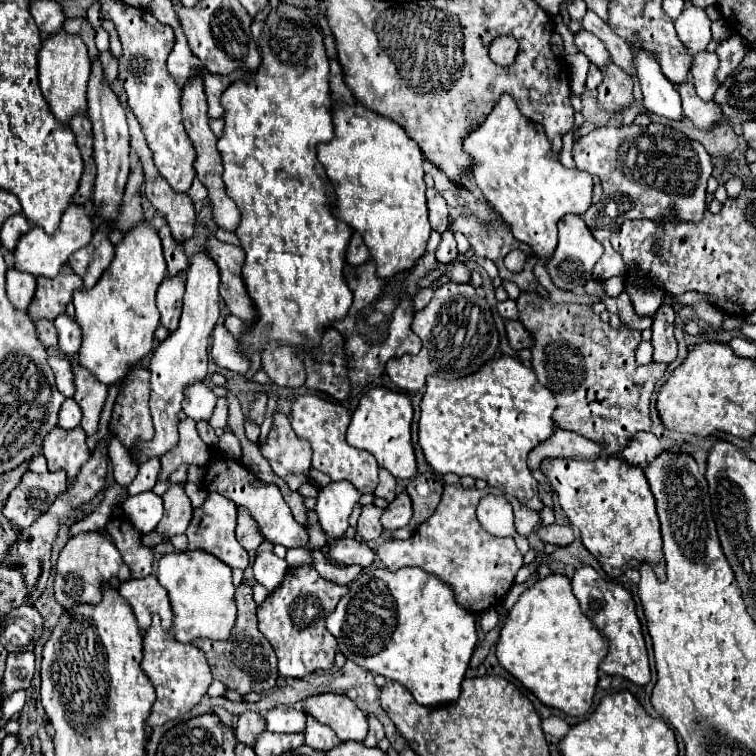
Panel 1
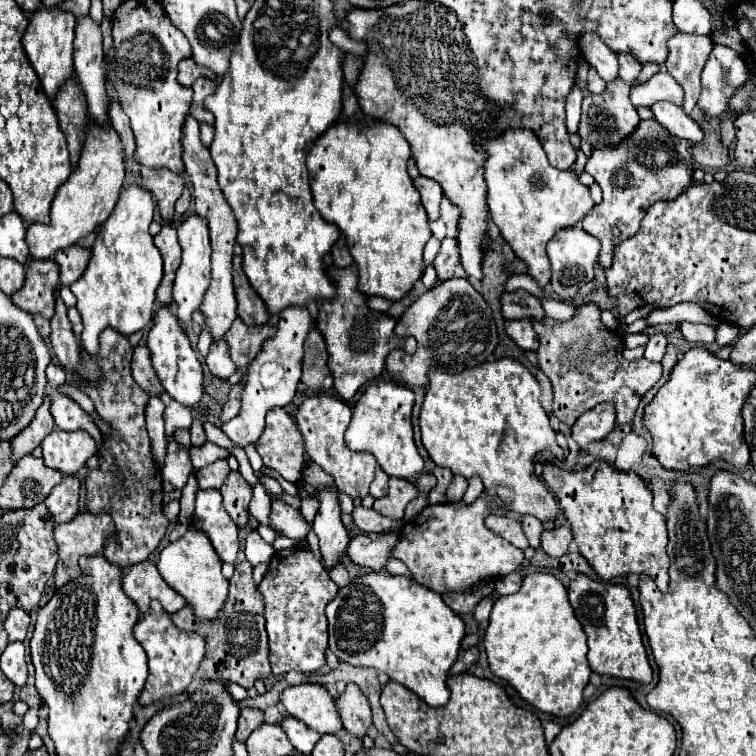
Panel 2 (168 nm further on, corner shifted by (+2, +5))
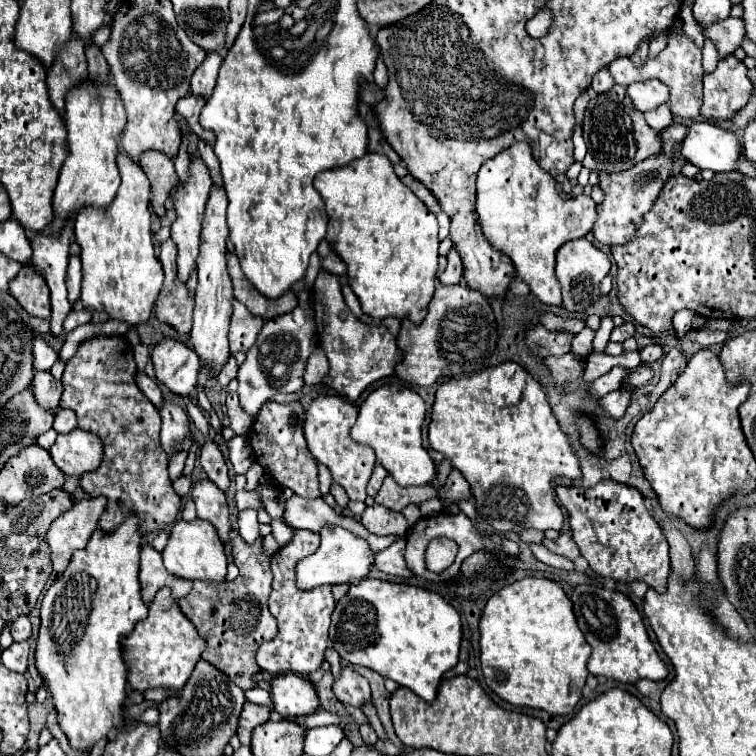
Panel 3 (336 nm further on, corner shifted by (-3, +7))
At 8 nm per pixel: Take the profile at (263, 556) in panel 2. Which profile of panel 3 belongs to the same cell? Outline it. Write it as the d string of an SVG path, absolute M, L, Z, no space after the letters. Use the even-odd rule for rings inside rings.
M244 509L238 513L238 533L248 543L254 543L260 537L256 509Z

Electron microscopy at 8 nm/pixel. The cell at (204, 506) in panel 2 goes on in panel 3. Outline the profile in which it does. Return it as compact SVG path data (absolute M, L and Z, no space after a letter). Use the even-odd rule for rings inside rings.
M202 479L194 483L192 499L196 503L196 515L200 519L210 521L216 527L220 539L226 541L230 533L230 521L228 521L228 503L224 491L220 491L216 483L212 483L210 479Z

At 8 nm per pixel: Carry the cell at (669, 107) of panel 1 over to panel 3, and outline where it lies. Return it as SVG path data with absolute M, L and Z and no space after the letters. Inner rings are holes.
M694 123L690 125L686 139L680 143L678 153L682 155L682 159L696 165L698 169L710 169L714 173L728 173L728 171L738 169L740 141L732 131L726 131L714 123Z

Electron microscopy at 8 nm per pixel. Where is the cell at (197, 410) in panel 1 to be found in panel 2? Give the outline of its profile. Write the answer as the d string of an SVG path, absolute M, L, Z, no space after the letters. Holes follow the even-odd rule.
M159 305L157 315L153 317L153 327L147 337L147 347L151 349L153 367L159 375L165 391L175 401L185 405L187 409L195 407L203 397L203 369L201 369L201 363L199 363L195 351L191 349L189 339L187 339L185 331L181 329L171 305Z

